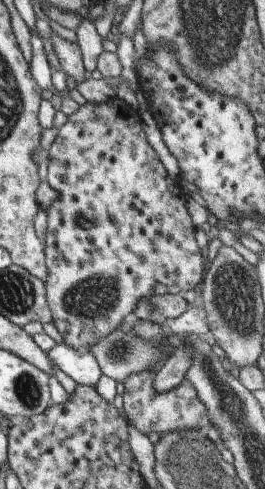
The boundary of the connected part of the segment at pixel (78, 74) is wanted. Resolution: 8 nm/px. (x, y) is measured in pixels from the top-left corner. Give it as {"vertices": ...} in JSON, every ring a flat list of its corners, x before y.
{"vertices":[[56,33,52,36,50,44,52,44,52,48,54,48,56,56,58,56,61,70,68,74,68,76,73,77,76,86,80,82,84,82,86,80,86,70,79,44,70,42,70,40,64,40,64,38,61,38]]}

